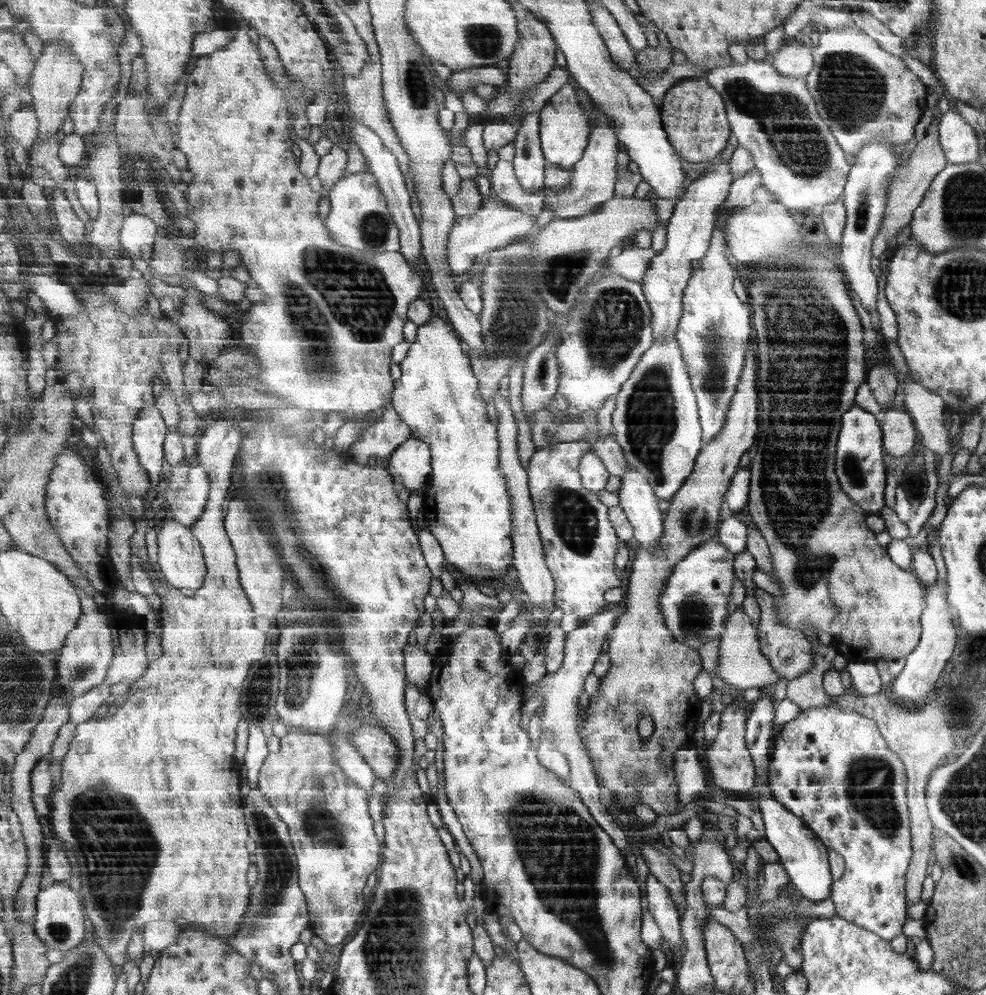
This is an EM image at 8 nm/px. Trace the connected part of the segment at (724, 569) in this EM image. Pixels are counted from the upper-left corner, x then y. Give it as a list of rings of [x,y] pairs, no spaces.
[[[713,538],[702,542],[674,567],[661,595],[660,605],[667,626],[679,642],[699,650],[705,642],[720,640],[734,577],[733,565],[734,553]]]

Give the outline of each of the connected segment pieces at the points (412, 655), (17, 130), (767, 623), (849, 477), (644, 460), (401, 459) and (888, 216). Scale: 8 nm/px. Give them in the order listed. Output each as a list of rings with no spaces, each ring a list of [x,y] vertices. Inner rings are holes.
[[[407,645],[403,648],[406,660],[406,675],[409,682],[416,684],[417,688],[424,688],[424,693],[427,693],[427,684],[433,676],[435,669],[435,655],[427,653],[418,645]]]
[[[21,107],[10,115],[9,135],[28,152],[40,138],[40,120],[32,107]]]
[[[758,588],[754,597],[760,610],[760,617],[756,626],[759,652],[769,661],[776,674],[786,681],[799,675],[802,676],[813,664],[812,652],[810,651],[811,644],[805,639],[805,635],[801,631],[785,626],[776,617],[773,596]]]
[[[851,405],[840,418],[834,453],[834,474],[841,491],[866,514],[877,515],[884,506],[885,472],[882,453],[881,432],[875,417],[857,405]]]
[[[668,334],[647,350],[635,370],[631,372],[629,382],[623,386],[623,392],[617,396],[617,410],[613,414],[615,431],[612,435],[623,448],[625,457],[632,469],[647,476],[656,496],[661,500],[673,501],[682,486],[694,472],[699,453],[707,440],[703,439],[702,421],[698,396],[695,394],[690,371],[682,353],[681,344],[675,334]]]
[[[412,437],[401,444],[384,464],[391,475],[399,475],[402,484],[411,491],[423,491],[432,477],[431,445]]]
[[[937,123],[930,124],[925,129],[924,136],[911,150],[905,163],[900,161],[894,170],[893,178],[886,190],[885,208],[879,231],[875,233],[870,246],[870,256],[878,258],[886,249],[889,249],[887,241],[895,238],[897,232],[901,231],[905,224],[910,224],[913,210],[919,206],[929,183],[940,170],[943,170],[946,163],[938,141]]]

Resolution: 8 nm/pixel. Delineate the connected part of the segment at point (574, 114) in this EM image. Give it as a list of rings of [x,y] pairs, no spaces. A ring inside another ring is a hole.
[[[571,84],[563,89],[540,110],[542,124],[542,149],[546,160],[557,165],[560,169],[572,171],[574,166],[583,158],[590,143],[590,133],[593,129],[593,120],[587,116],[583,106],[579,104],[577,90]]]

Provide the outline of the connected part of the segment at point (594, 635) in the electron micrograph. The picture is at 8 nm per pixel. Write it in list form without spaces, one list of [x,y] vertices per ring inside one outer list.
[[[606,610],[604,613],[592,616],[588,620],[579,620],[576,629],[566,634],[566,647],[563,666],[554,673],[547,673],[544,679],[534,689],[527,686],[525,690],[526,698],[543,698],[543,718],[541,718],[540,727],[544,734],[552,736],[552,743],[557,750],[560,750],[569,761],[569,772],[571,778],[563,781],[563,783],[581,796],[581,801],[589,808],[589,814],[593,814],[593,819],[612,839],[615,844],[622,849],[626,855],[629,840],[627,834],[623,832],[622,825],[611,816],[607,811],[607,806],[603,806],[601,802],[601,790],[603,790],[598,772],[596,771],[590,752],[587,750],[585,741],[580,733],[581,716],[579,715],[579,696],[585,688],[587,677],[594,671],[597,659],[602,655],[601,648],[608,640],[608,635],[617,624],[617,619],[623,613],[617,613]]]

